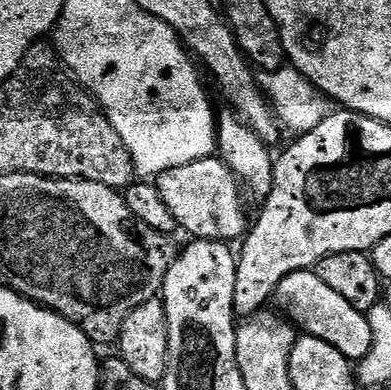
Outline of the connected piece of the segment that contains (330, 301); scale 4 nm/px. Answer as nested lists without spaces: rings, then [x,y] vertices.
[[[301,270],[285,276],[273,296],[274,304],[298,330],[306,336],[323,339],[330,343],[350,362],[358,362],[367,355],[371,347],[371,327],[368,316],[361,313],[343,296],[319,279],[314,270]]]

